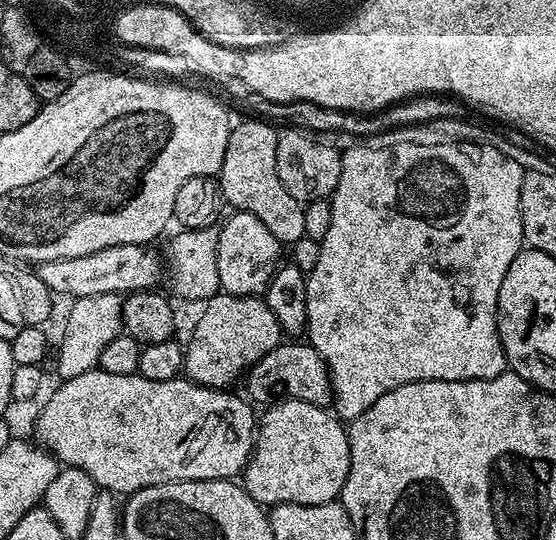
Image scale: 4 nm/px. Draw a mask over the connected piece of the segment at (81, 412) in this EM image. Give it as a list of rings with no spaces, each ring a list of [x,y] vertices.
[[[99,368],[82,372],[82,376],[65,378],[59,384],[61,386],[49,396],[48,403],[41,408],[40,415],[36,418],[37,436],[35,437],[39,445],[43,446],[57,463],[82,468],[82,472],[86,472],[86,476],[90,476],[90,480],[94,480],[97,487],[104,492],[127,496],[142,488],[150,488],[163,482],[193,482],[194,480],[222,480],[223,478],[232,480],[243,475],[248,457],[256,446],[257,411],[252,411],[253,407],[243,397],[240,399],[238,395],[232,394],[236,392],[212,390],[208,386],[199,386],[197,382],[189,382],[184,376],[159,382],[158,380],[146,380],[139,372],[130,376],[114,376],[114,372],[106,372]]]

